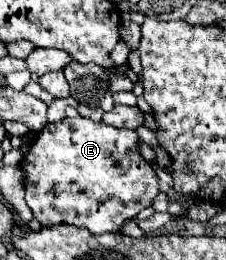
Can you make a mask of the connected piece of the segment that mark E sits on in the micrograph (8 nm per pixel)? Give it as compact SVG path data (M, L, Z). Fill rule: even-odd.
M76 117L76 119L62 119L58 123L46 123L34 137L32 145L26 149L26 153L22 155L22 161L20 161L20 169L24 171L24 191L26 191L26 203L28 207L32 209L34 217L42 223L42 225L56 225L58 221L66 221L66 223L72 223L72 225L86 225L86 229L94 235L100 235L100 233L116 233L120 231L120 225L128 219L134 219L144 207L150 207L154 197L158 195L158 177L154 173L154 169L150 167L150 163L146 163L142 159L142 155L138 153L138 147L136 147L136 131L126 131L126 129L116 129L112 125L106 125L102 121L92 121L92 119L84 119L84 117Z

